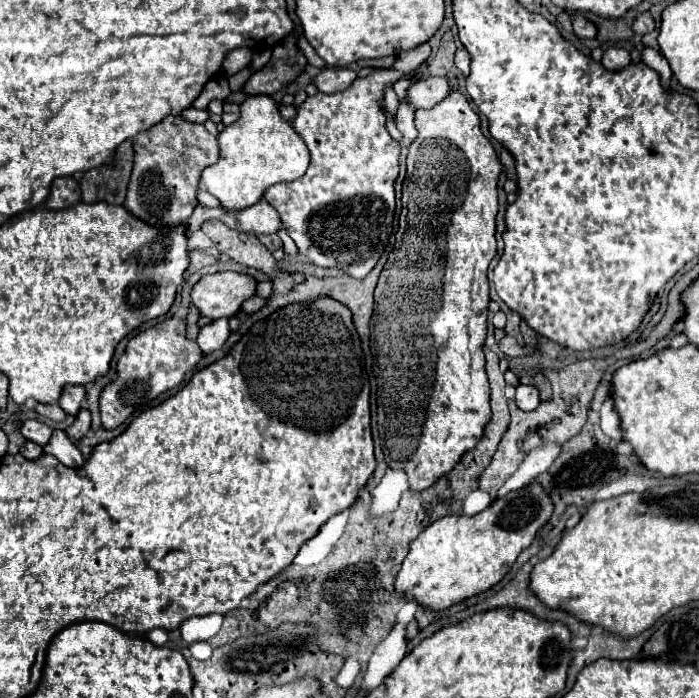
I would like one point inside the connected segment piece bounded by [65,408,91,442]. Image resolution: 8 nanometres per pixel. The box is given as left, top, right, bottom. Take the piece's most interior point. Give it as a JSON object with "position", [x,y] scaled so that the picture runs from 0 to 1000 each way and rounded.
{"position":[114,612]}

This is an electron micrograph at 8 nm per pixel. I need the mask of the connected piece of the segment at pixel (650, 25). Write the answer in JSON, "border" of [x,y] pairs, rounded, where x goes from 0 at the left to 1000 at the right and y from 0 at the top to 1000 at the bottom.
{"border":[[[928,17],[914,20],[908,26],[908,32],[906,32],[906,46],[908,49],[926,49],[926,46],[934,46],[934,40],[937,40],[937,32],[934,32],[934,26],[931,26]]]}

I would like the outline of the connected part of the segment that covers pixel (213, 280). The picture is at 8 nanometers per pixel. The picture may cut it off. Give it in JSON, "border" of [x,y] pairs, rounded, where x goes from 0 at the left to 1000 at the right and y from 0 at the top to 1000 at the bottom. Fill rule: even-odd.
{"border":[[[310,390],[290,395],[273,415],[273,433],[305,458],[330,456],[365,421],[368,401],[351,390]]]}

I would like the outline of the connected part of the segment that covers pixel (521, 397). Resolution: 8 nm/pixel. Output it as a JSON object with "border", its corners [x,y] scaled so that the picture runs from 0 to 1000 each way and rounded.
{"border":[[[742,550],[740,553],[740,564],[737,564],[737,576],[745,587],[765,587],[771,582],[771,559],[768,553],[751,553]]]}

